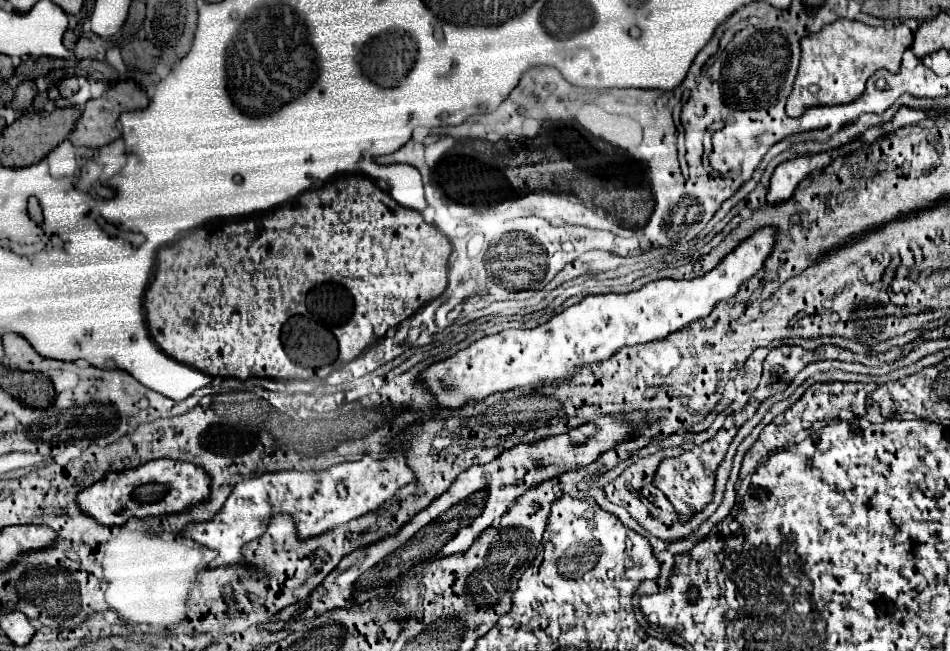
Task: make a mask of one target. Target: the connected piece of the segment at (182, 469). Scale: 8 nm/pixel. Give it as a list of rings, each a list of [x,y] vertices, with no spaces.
[[[156,459],[136,469],[106,473],[100,481],[82,489],[76,495],[76,503],[84,515],[92,517],[100,525],[112,527],[126,523],[130,517],[180,513],[186,507],[204,501],[208,497],[208,485],[210,479],[202,467],[174,459]]]

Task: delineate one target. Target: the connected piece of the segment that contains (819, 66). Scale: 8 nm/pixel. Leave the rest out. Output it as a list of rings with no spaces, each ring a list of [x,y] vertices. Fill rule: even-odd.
[[[836,19],[822,31],[802,37],[802,59],[792,93],[786,103],[790,117],[800,117],[804,109],[814,105],[850,103],[864,91],[868,77],[878,69],[898,73],[902,53],[912,45],[912,31],[900,23],[894,27],[870,27],[860,21]]]

